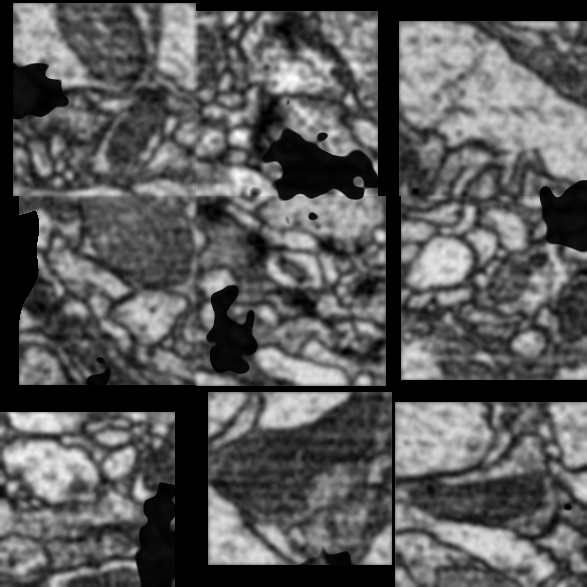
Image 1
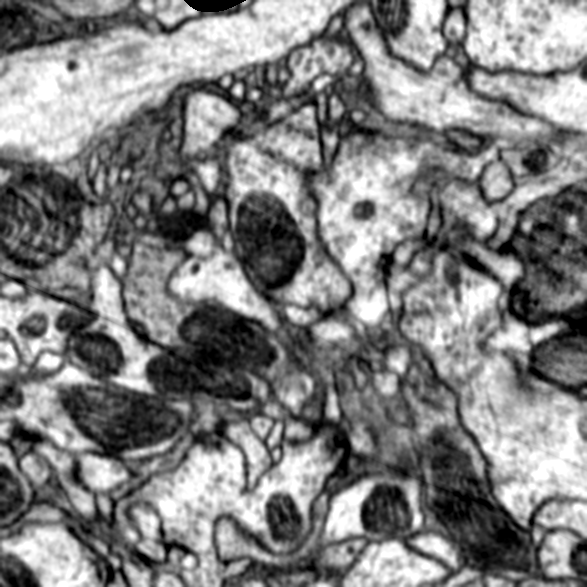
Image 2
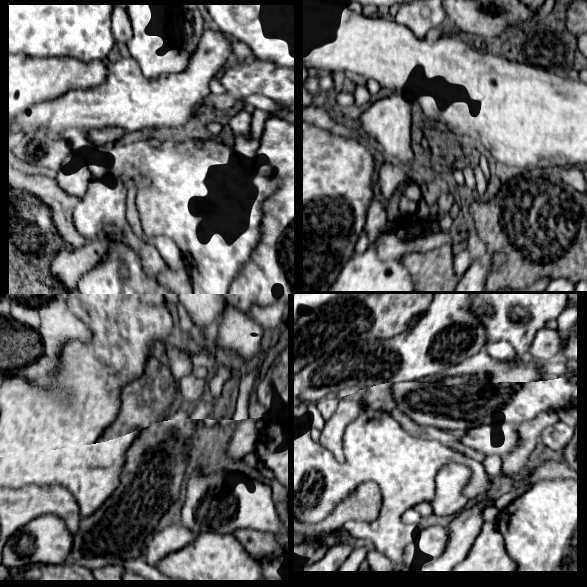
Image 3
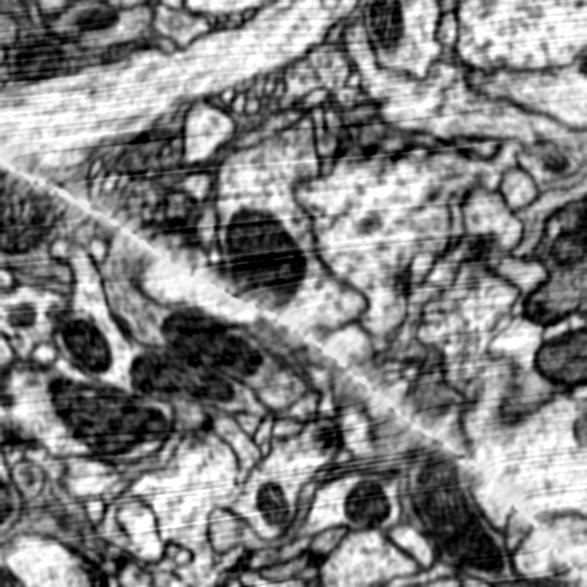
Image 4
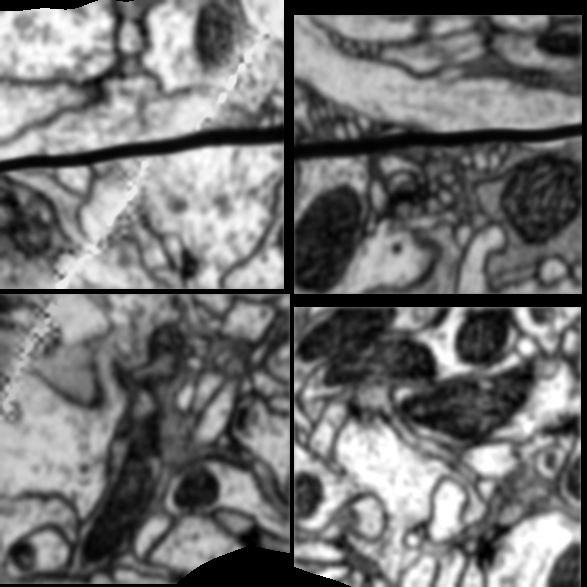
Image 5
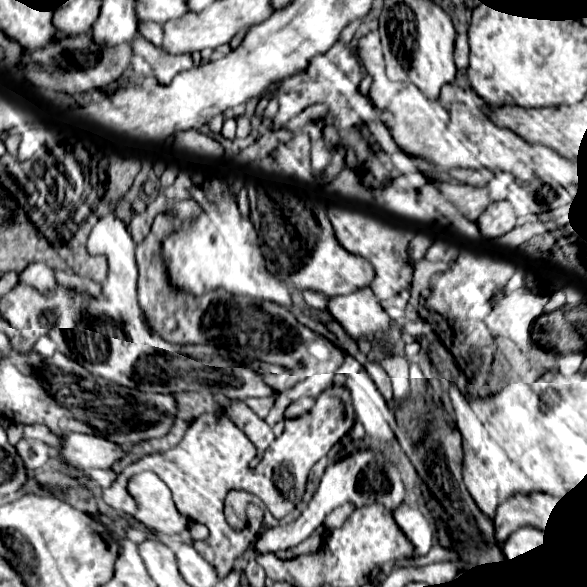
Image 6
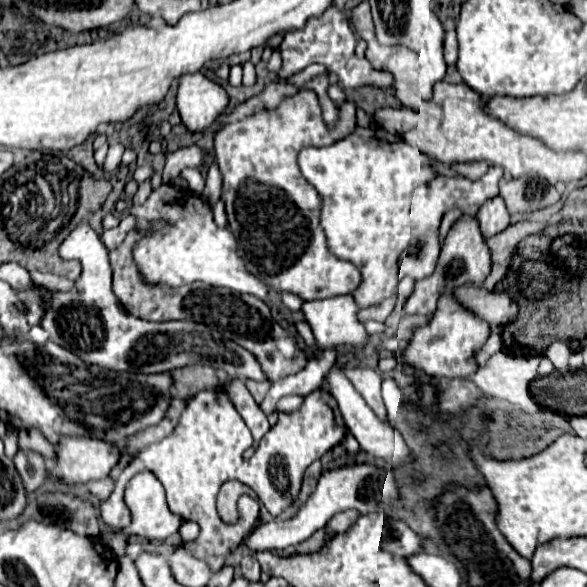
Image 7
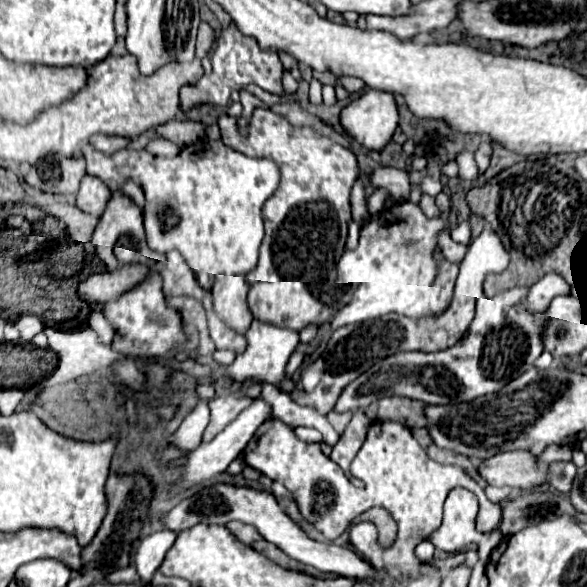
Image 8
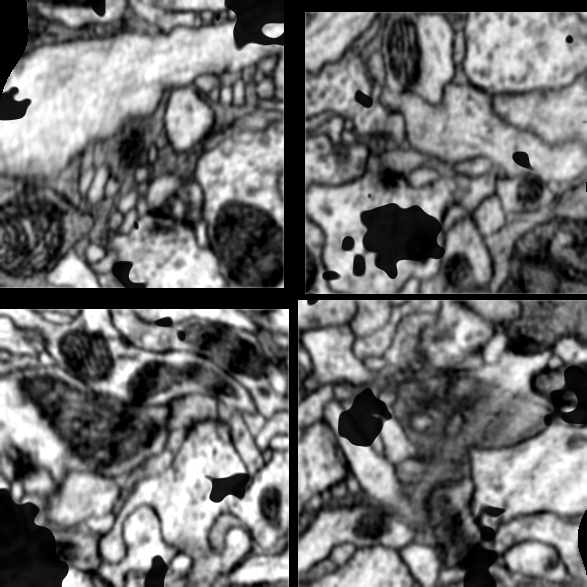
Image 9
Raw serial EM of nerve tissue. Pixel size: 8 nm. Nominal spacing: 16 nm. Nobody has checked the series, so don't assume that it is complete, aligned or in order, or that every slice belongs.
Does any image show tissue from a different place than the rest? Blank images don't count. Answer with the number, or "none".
1

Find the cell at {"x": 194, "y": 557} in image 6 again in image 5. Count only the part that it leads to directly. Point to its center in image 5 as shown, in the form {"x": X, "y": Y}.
{"x": 422, "y": 577}

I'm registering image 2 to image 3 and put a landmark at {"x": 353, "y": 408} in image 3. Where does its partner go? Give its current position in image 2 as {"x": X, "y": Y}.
{"x": 232, "y": 429}

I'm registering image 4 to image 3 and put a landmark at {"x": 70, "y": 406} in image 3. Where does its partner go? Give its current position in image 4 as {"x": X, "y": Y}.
{"x": 506, "y": 419}

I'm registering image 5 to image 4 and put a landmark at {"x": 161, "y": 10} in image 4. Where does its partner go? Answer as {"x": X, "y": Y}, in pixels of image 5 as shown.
{"x": 468, "y": 37}

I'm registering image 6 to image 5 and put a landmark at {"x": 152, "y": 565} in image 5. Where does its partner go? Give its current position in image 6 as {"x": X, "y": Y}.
{"x": 410, "y": 558}

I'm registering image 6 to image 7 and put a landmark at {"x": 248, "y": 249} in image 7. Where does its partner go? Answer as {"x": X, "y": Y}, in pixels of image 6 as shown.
{"x": 267, "y": 245}

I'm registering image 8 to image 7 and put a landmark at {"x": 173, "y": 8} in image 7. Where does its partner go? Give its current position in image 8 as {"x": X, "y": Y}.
{"x": 401, "y": 24}

